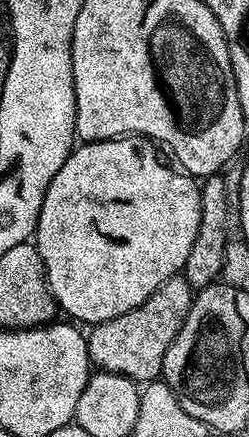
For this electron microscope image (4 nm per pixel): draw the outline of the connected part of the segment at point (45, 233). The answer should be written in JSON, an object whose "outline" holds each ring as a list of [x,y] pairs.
{"outline":[[[143,137],[99,139],[96,143],[84,142],[79,146],[68,154],[65,165],[61,165],[57,169],[57,173],[49,181],[49,189],[43,193],[41,213],[35,220],[33,242],[35,248],[41,253],[41,261],[45,265],[47,288],[55,298],[56,308],[62,314],[64,311],[67,314],[64,316],[76,324],[94,325],[101,321],[109,321],[109,317],[121,317],[121,313],[129,313],[129,309],[137,309],[137,305],[141,305],[141,301],[148,299],[159,286],[165,281],[169,281],[169,277],[182,272],[185,257],[189,257],[189,249],[193,249],[193,241],[197,238],[197,225],[201,225],[200,184],[182,170],[176,169],[174,166],[166,167],[155,156],[154,149],[156,150],[156,148]]]}

